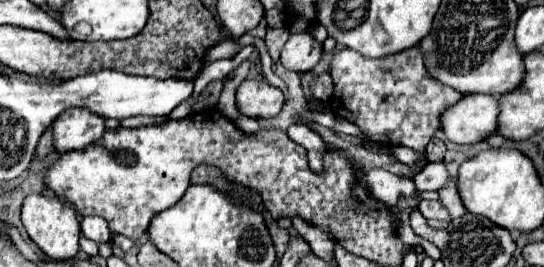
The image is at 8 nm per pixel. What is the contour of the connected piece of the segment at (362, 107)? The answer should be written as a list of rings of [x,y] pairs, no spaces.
[[[416,46],[376,60],[352,48],[340,48],[332,56],[328,74],[334,82],[332,102],[338,110],[334,114],[360,126],[374,142],[388,146],[402,144],[420,156],[426,154],[426,144],[440,128],[440,112],[460,100],[454,88],[438,82],[426,72],[422,54]]]

